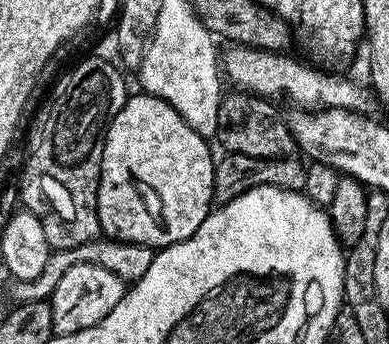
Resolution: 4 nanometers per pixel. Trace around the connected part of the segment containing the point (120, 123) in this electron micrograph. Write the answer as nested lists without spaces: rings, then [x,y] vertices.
[[[146,92],[138,93],[139,94],[132,93],[130,97],[128,97],[127,103],[121,108],[121,112],[117,112],[117,116],[109,124],[107,137],[103,139],[101,176],[99,177],[99,187],[97,188],[99,229],[108,239],[117,242],[132,242],[133,244],[141,244],[142,246],[162,248],[189,240],[189,236],[193,236],[193,232],[197,232],[197,228],[201,228],[201,224],[207,219],[208,214],[211,213],[213,209],[213,199],[215,197],[213,176],[215,175],[216,159],[214,157],[211,158],[211,150],[207,147],[210,146],[208,139],[202,138],[170,104],[165,100],[153,97],[152,94]]]

